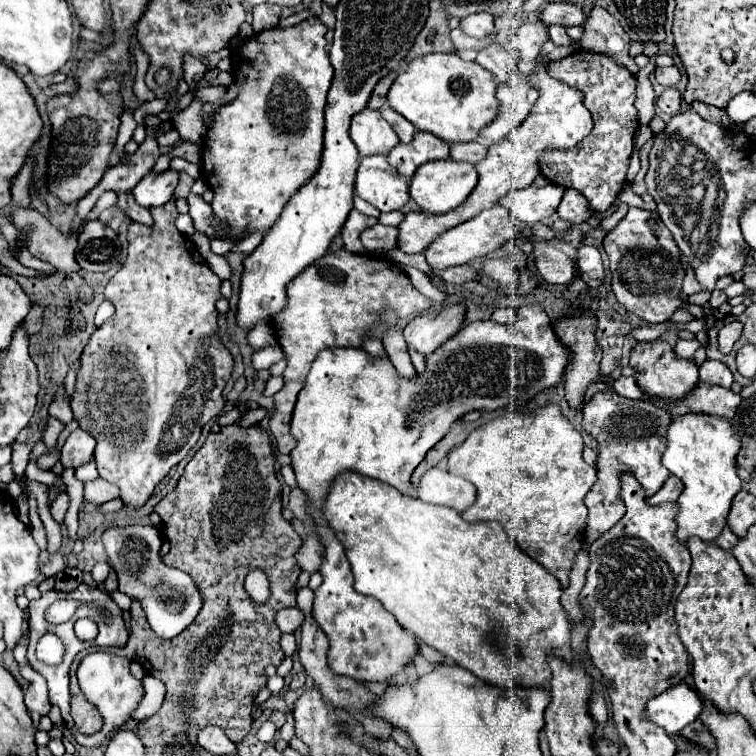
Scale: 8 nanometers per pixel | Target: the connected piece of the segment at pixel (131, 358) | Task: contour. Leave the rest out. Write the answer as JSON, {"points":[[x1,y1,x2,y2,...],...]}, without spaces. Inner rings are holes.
{"points":[[173,201,151,207,151,215,155,219,153,227,141,223,129,225,127,261,103,291,105,299,115,305,115,317,91,335,71,395,71,409,79,427,97,441,95,461,101,479,117,485,119,499,131,509,141,509,149,501,157,483,197,443,201,429,221,413,225,407,221,391,233,369,231,353,217,337,215,301,221,297,221,279,205,265,195,243,177,231,177,209],[127,407,145,407,145,411,139,411,135,421,127,415]]}

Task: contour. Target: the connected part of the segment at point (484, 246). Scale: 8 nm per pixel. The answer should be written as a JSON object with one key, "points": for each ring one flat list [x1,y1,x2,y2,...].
{"points":[[499,203,493,205,491,209,481,211,477,217,469,219,467,223,461,223,449,231,445,231,443,235,439,235,429,249,425,251,427,263,433,269,445,269,445,267,453,267,453,265,465,265,469,261,473,261,475,257,485,257,487,253,499,249,503,243,511,241,515,237,515,225,513,225,513,217,509,215,509,211,505,211,505,207,501,207]]}

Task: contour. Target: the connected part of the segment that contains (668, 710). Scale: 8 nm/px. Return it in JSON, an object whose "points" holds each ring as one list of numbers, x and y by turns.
{"points":[[687,683,669,687,647,703,647,719,661,725,669,735,679,733,685,725,693,723,703,711,701,695]]}

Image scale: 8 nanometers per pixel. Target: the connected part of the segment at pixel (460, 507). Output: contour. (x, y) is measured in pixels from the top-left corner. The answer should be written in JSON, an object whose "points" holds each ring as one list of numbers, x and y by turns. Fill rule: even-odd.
{"points":[[439,467,429,469,421,477,417,495,425,503,445,505,459,513,463,513,467,507,471,507,477,499,477,491,475,491,473,483,469,483,457,475,451,475,449,471,439,469]]}

